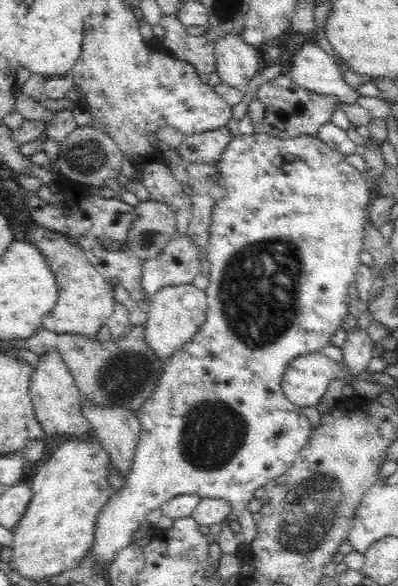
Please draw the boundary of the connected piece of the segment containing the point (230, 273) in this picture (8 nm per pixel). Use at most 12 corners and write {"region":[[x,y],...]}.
{"region":[[317,136],[221,153],[206,321],[138,411],[94,569],[311,434],[279,387],[349,313],[371,188]]}

